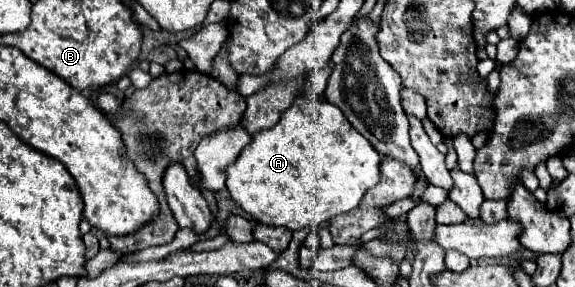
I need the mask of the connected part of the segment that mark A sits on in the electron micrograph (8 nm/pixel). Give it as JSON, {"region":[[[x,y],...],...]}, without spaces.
{"region":[[[295,97],[293,105],[281,115],[279,123],[253,135],[253,141],[239,153],[227,169],[227,189],[233,201],[263,225],[281,225],[291,231],[305,227],[317,229],[323,221],[355,209],[371,185],[379,181],[379,153],[371,143],[349,125],[345,115],[329,101],[309,101]]]}

